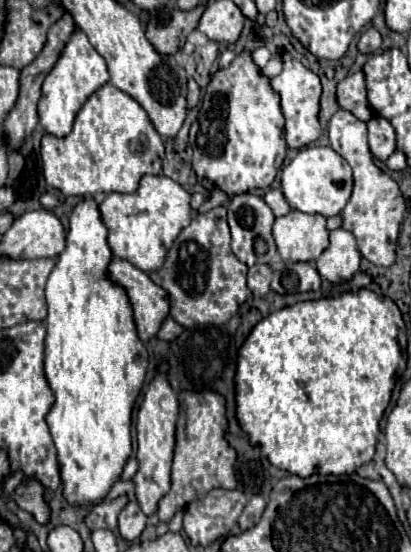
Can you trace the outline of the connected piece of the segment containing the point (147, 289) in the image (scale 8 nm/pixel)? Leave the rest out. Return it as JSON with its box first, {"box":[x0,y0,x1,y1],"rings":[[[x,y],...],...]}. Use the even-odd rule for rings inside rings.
{"box":[106,258,168,342],"rings":[[[112,258],[106,272],[116,286],[126,290],[138,338],[148,342],[156,336],[162,320],[168,316],[168,294],[160,286],[152,284],[148,274],[132,266],[128,260]]]}

